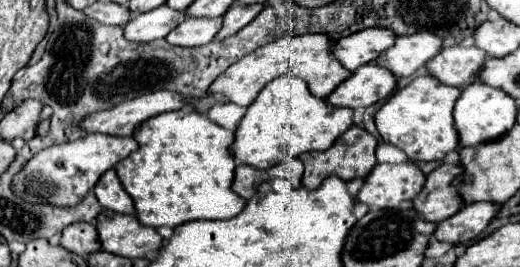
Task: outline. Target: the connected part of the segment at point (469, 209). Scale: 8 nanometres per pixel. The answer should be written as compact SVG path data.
M473 202L459 210L455 216L437 224L435 238L449 244L465 244L477 238L489 226L489 222L499 216L499 210L499 204Z

